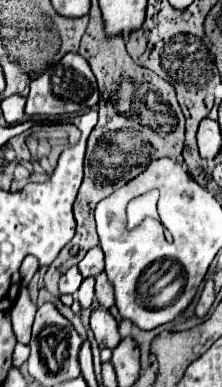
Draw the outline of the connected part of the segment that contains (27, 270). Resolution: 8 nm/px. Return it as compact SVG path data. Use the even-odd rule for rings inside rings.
M27 255L25 259L23 259L23 263L21 263L21 285L29 285L29 281L31 281L31 277L35 275L35 271L39 269L39 263L37 263L37 259L33 257L33 255Z

